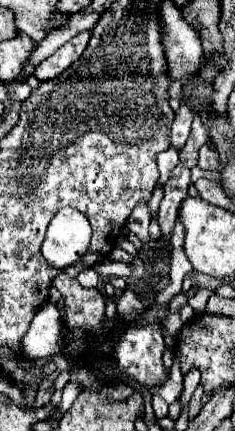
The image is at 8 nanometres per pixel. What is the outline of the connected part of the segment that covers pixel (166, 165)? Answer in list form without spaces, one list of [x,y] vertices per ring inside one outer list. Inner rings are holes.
[[[169,147],[167,151],[157,155],[157,167],[159,167],[159,181],[157,185],[165,185],[165,181],[169,179],[171,171],[175,169],[175,163],[179,163],[179,151]]]

